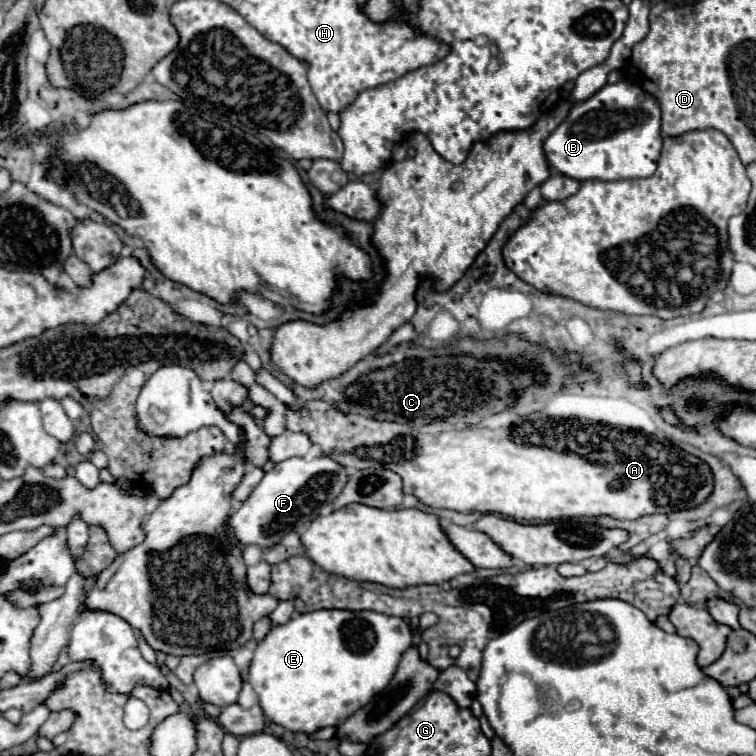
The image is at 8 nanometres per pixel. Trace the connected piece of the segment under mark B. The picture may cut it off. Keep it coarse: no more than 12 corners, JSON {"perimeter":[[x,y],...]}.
{"perimeter":[[629,81],[575,103],[545,141],[577,181],[651,177],[661,107]]}

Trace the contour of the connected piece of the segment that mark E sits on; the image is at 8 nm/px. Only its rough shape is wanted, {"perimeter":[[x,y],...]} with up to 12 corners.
{"perimeter":[[401,617],[275,625],[249,683],[271,723],[337,727],[387,687]]}

